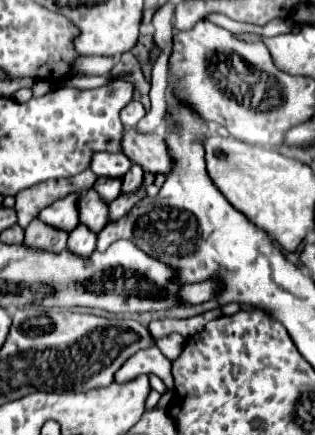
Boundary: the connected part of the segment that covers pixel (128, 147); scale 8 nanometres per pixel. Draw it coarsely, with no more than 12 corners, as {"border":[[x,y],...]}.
{"border":[[124,130],[122,152],[152,174],[170,172],[158,132]]}

